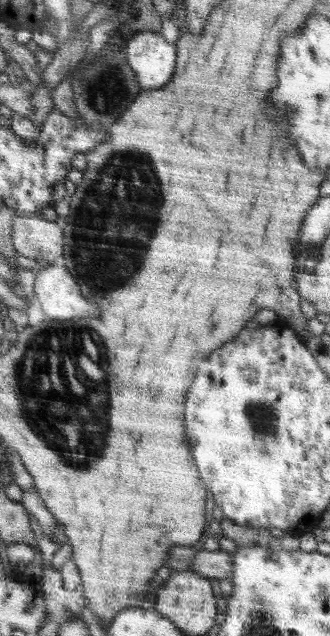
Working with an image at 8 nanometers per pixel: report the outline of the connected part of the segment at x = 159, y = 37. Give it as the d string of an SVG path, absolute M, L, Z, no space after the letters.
M146 30L135 33L126 40L128 63L138 76L145 91L159 90L169 84L176 68L176 47L169 44L161 31Z

